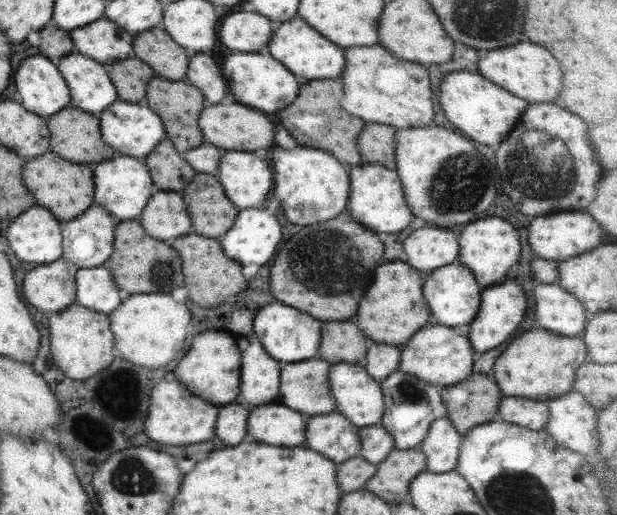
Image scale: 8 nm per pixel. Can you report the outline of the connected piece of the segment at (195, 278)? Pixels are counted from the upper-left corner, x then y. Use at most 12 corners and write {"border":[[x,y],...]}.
{"border":[[175,238],[187,298],[219,306],[247,286],[219,244]]}

